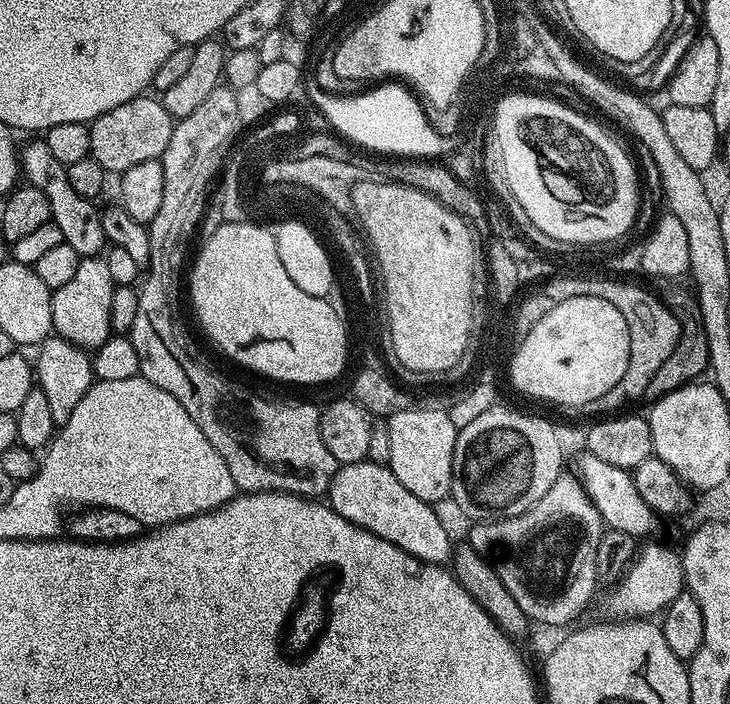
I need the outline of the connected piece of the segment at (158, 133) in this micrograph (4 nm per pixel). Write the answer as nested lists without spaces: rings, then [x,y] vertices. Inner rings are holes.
[[[151,95],[136,96],[130,102],[122,102],[122,106],[106,110],[106,114],[88,124],[91,156],[101,164],[105,173],[119,174],[130,170],[130,166],[138,166],[138,162],[159,160],[164,155],[166,146],[170,144],[174,117],[155,95]]]

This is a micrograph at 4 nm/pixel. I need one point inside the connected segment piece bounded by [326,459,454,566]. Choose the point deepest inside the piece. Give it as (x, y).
(366, 493)

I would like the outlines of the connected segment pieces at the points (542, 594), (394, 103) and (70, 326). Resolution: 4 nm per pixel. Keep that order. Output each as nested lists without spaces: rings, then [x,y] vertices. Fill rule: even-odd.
[[[562,474],[556,481],[554,482],[554,486],[550,486],[550,490],[546,490],[546,494],[542,494],[542,498],[538,498],[538,502],[534,502],[534,506],[530,506],[530,510],[526,510],[522,514],[518,514],[517,516],[507,516],[505,520],[493,520],[491,522],[476,522],[471,525],[472,529],[469,530],[468,536],[466,536],[467,543],[471,544],[472,548],[479,554],[480,556],[486,557],[486,559],[492,563],[494,566],[494,570],[498,574],[498,578],[502,578],[502,586],[506,586],[506,590],[510,590],[510,594],[514,598],[514,602],[518,602],[518,606],[522,609],[523,612],[525,612],[529,618],[529,621],[535,622],[536,620],[540,624],[553,624],[554,627],[560,628],[563,626],[563,624],[571,625],[573,622],[571,620],[576,620],[579,618],[580,615],[584,612],[584,607],[587,606],[588,603],[592,600],[592,595],[595,594],[596,588],[598,589],[598,581],[596,578],[596,563],[598,562],[598,542],[601,538],[603,538],[604,533],[606,531],[606,525],[604,522],[604,519],[600,517],[598,514],[598,510],[594,506],[594,502],[591,498],[586,494],[586,490],[584,489],[583,482],[580,481],[579,475],[572,474],[572,476],[568,476],[568,474]]]
[[[385,82],[374,96],[367,90],[357,91],[356,100],[349,94],[334,94],[317,86],[309,87],[307,93],[309,101],[329,119],[331,127],[353,145],[361,144],[372,152],[393,152],[396,158],[440,158],[450,146],[450,140],[432,128],[419,99],[394,82]],[[371,100],[376,100],[376,132],[367,132],[368,112],[364,107]]]
[[[85,256],[78,262],[78,271],[66,282],[66,286],[52,293],[52,331],[69,340],[74,346],[95,350],[113,335],[110,326],[110,294],[114,285],[110,278],[110,266],[100,256]]]

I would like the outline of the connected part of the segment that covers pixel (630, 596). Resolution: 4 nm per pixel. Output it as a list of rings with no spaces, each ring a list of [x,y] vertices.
[[[648,544],[637,551],[624,575],[615,581],[614,586],[607,589],[608,597],[605,598],[604,604],[612,615],[609,617],[612,618],[652,618],[655,617],[655,612],[656,615],[663,613],[682,591],[685,591],[685,586],[680,552],[667,548],[664,544]]]

